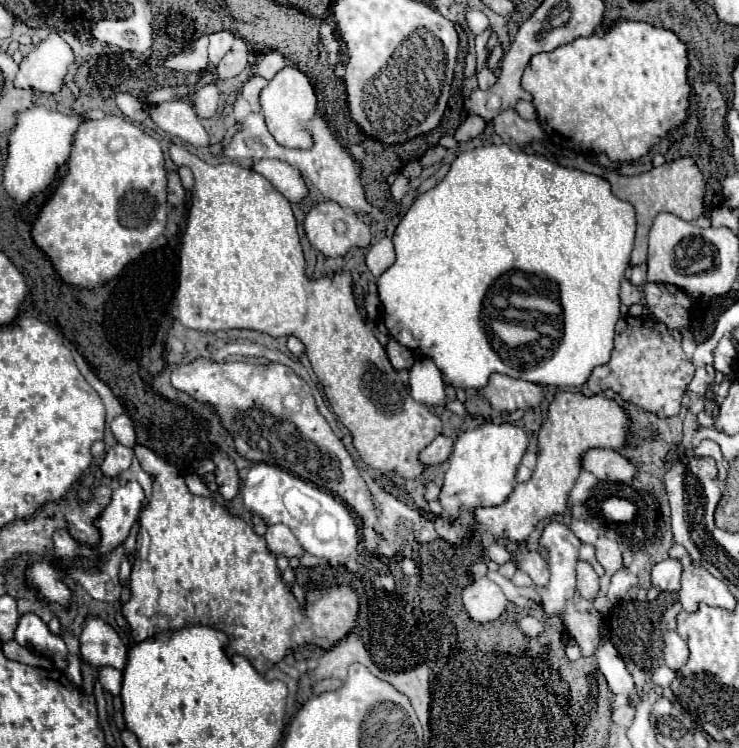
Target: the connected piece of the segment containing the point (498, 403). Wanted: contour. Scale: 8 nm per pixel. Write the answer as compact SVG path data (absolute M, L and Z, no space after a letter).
M493 373L489 377L489 383L481 387L479 393L491 403L493 409L507 413L513 413L517 409L529 409L543 401L543 391L539 385L501 373Z

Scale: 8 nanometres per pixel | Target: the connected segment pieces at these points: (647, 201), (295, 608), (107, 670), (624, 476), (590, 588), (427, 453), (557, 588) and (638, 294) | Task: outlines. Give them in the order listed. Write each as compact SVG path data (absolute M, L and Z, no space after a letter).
M578 154L575 158L560 156L554 159L563 166L605 177L611 183L613 193L619 199L623 199L635 207L635 211L637 211L637 233L635 233L635 245L631 251L631 265L645 263L647 235L649 235L649 227L653 225L653 219L657 213L669 211L669 213L681 217L685 221L695 221L697 217L701 217L705 213L705 203L703 203L703 199L705 199L705 177L703 177L703 173L701 173L701 169L693 157L679 157L675 161L663 163L659 167L653 167L651 171L645 171L641 175L631 175L631 177L607 171L605 167L599 167L599 165L592 163L589 156L584 154Z
M135 445L133 447L135 455L139 457L141 461L141 467L147 471L147 473L153 473L155 479L153 479L153 495L149 499L149 505L143 509L141 513L141 529L139 537L137 537L136 558L133 561L133 571L131 571L131 599L123 605L123 615L125 619L129 621L131 625L131 635L133 635L133 641L135 643L141 643L145 639L151 639L153 635L161 633L161 631L177 631L177 629L183 629L183 627L191 627L191 625L205 625L205 627L213 627L213 629L219 629L223 631L227 637L229 637L229 653L231 655L243 655L245 659L249 659L249 663L259 671L259 673L265 673L269 671L275 663L283 661L285 655L299 647L299 645L305 645L305 643L311 643L311 645L317 645L317 647L323 647L323 649L331 649L339 639L343 639L353 627L355 627L355 621L357 621L357 613L359 613L359 597L355 593L355 589L351 585L333 585L333 587L325 587L325 589L317 589L317 587L307 587L305 591L305 603L299 603L293 595L291 595L291 589L287 587L287 583L283 581L279 569L277 569L277 557L275 555L269 555L269 549L265 547L265 539L261 535L257 535L253 531L253 527L239 515L233 515L227 507L219 505L215 499L209 499L209 497L201 497L201 495L193 495L189 491L189 487L185 485L185 477L179 473L179 469L175 465L169 465L165 463L163 459L159 459L151 449L147 447L141 447L141 445Z
M101 667L99 669L99 681L103 685L105 691L109 691L111 695L119 695L121 693L121 671L115 667Z
M591 449L583 457L583 469L591 471L601 481L631 483L637 475L637 467L617 451Z
M589 563L577 565L577 591L581 597L593 601L599 593L599 575Z
M439 433L431 445L427 445L419 459L425 463L425 465L437 465L437 463L447 463L449 461L449 455L453 453L453 437L449 435L443 435Z
M551 521L541 535L541 545L549 553L551 579L539 591L541 605L547 615L559 615L565 611L565 601L575 591L575 565L577 549L581 541L563 523Z
M623 279L621 281L621 303L633 305L633 303L639 303L641 299L643 299L641 287L635 287L635 285L631 285L631 281Z

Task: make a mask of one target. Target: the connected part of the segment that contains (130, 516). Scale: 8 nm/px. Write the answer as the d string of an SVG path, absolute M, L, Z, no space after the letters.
M129 481L127 485L113 491L111 503L95 521L101 531L101 545L97 549L101 555L107 555L111 549L115 549L127 539L131 525L139 517L143 497L143 489L137 481Z

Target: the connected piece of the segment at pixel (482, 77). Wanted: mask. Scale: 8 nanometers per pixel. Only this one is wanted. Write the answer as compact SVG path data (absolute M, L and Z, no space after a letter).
M483 65L479 69L479 73L477 73L477 81L479 81L481 89L489 89L493 83L497 83L497 77L495 77L495 73L487 65Z

